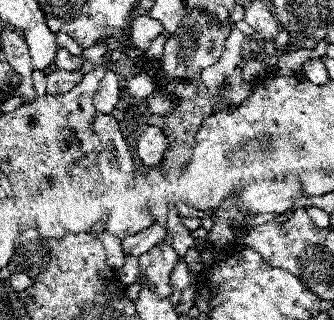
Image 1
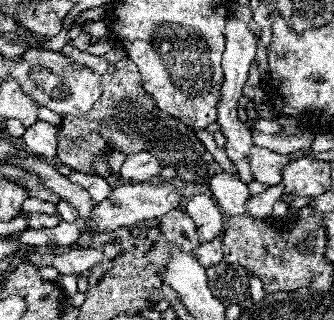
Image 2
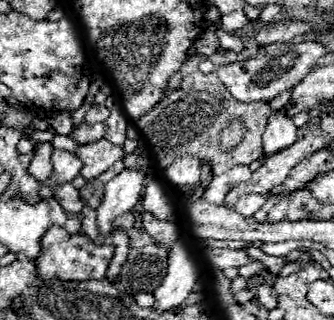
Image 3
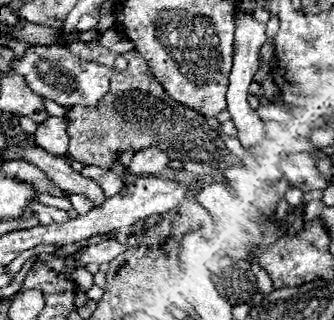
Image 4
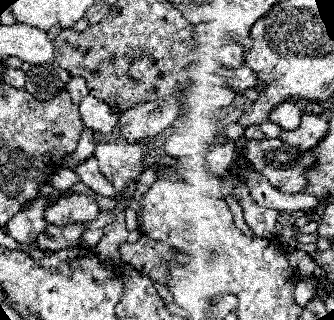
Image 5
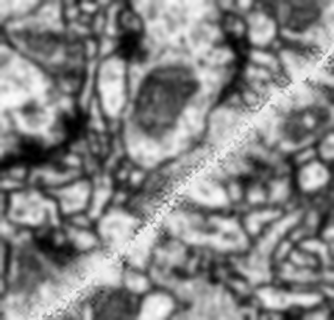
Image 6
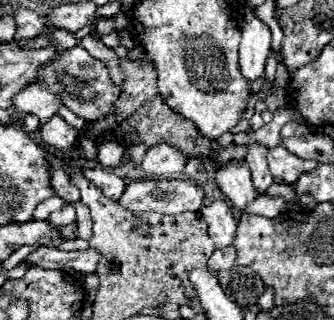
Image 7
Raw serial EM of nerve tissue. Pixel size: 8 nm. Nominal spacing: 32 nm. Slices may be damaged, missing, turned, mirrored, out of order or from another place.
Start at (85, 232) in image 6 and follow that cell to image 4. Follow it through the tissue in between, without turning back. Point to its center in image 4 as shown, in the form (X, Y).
(265, 201)

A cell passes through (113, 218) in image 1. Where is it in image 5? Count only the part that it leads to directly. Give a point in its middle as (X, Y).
(122, 165)

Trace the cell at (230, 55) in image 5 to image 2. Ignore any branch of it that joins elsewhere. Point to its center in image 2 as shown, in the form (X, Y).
(51, 221)

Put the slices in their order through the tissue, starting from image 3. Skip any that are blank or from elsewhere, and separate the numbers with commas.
3, 4, 2, 6, 7, 1, 5

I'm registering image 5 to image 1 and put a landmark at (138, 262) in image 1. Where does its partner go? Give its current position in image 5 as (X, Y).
(75, 184)

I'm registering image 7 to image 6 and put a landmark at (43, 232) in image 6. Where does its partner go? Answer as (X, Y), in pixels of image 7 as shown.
(310, 203)

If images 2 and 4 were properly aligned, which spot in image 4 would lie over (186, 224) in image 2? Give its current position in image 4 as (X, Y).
(201, 215)

